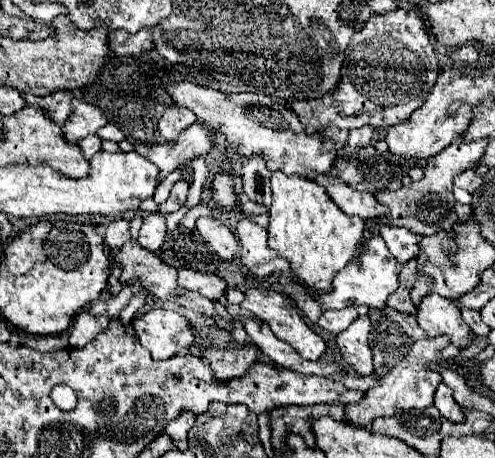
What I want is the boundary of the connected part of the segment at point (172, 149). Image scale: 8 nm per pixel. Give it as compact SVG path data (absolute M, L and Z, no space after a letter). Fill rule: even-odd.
M196 122L190 128L186 128L172 144L146 146L142 142L134 142L134 150L146 156L150 162L154 162L160 170L158 180L164 180L170 172L190 162L196 154L208 154L212 148L212 136L214 132L206 130L202 124Z

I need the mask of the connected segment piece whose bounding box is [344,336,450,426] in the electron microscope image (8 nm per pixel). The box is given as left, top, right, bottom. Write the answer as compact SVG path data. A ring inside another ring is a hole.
M438 336L438 338L428 338L428 340L418 340L410 354L400 362L396 364L382 380L380 380L380 386L372 388L366 392L364 400L362 402L356 402L356 404L348 404L346 406L346 424L352 424L352 426L370 426L374 418L378 416L392 416L394 412L398 410L404 410L404 408L426 408L426 406L432 406L434 402L434 392L438 388L438 384L442 382L442 376L438 372L432 372L430 370L430 362L440 362L442 360L438 358L438 352L448 346L450 340L446 336Z

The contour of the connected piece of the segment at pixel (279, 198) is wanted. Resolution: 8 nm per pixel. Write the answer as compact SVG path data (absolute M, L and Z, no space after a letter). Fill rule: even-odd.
M282 172L272 174L268 246L276 250L280 258L290 262L290 272L308 290L320 294L332 290L334 276L358 258L362 234L364 220L346 216L320 184L304 176L286 176Z

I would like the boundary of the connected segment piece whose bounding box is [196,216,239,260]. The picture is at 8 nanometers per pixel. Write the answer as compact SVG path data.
M204 216L204 218L196 220L196 228L207 244L214 248L214 252L218 252L218 256L222 256L222 260L234 258L239 244L236 242L234 234L220 220Z

